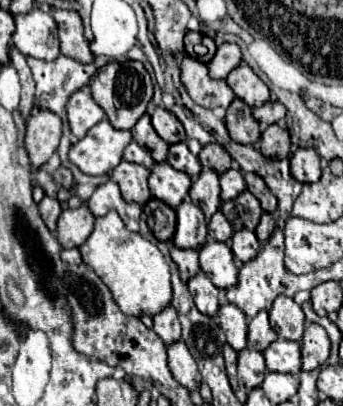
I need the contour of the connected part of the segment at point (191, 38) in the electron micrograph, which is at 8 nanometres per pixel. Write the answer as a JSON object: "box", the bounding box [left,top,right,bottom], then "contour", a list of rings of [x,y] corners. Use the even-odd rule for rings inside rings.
{"box":[184,32,216,62],"contour":[[[186,32],[186,36],[184,36],[184,46],[186,46],[188,56],[192,56],[194,60],[200,60],[200,62],[210,62],[210,58],[212,58],[214,52],[216,52],[214,40],[208,38],[208,36],[204,36],[202,32]],[[198,44],[206,46],[206,54],[198,54],[198,52],[194,50],[194,46],[198,46]]]}

